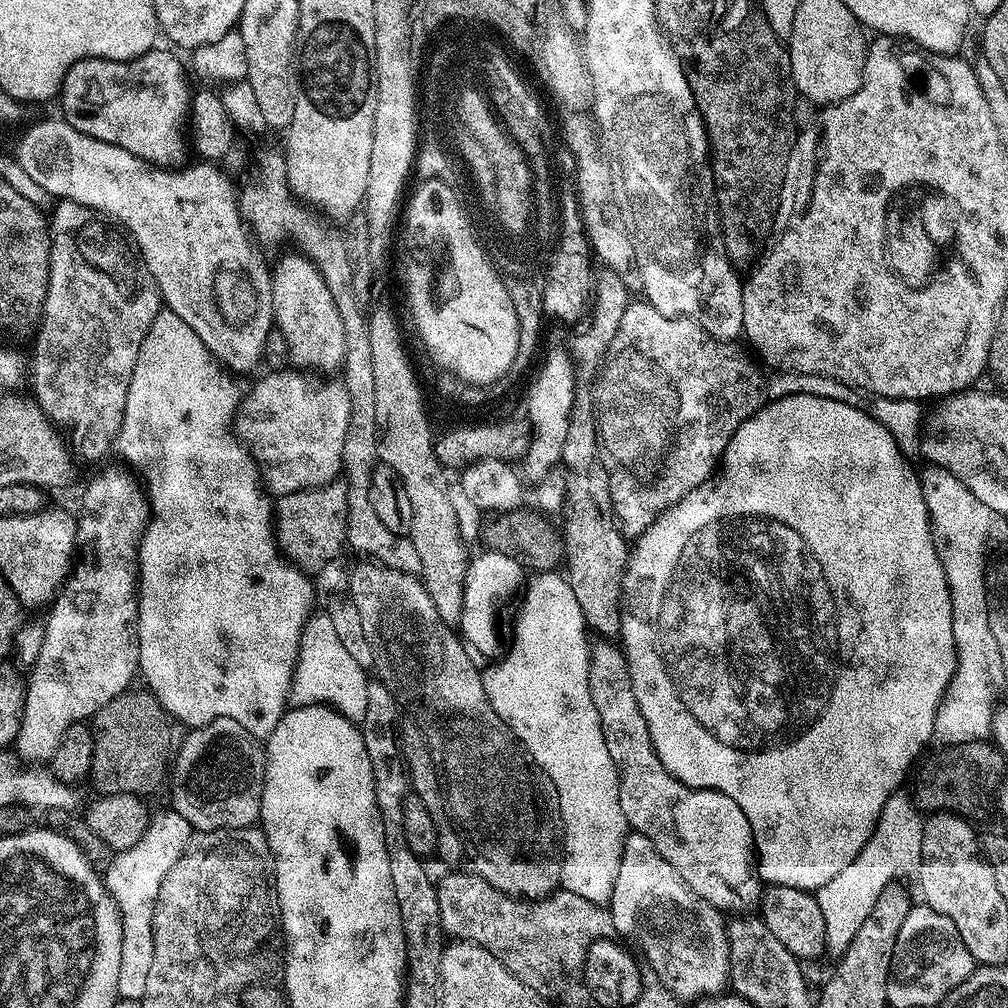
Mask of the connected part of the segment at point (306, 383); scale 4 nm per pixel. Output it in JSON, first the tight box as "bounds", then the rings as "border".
{"bounds":[238,371,350,497],"border":[[[269,371],[248,396],[246,392],[238,409],[239,431],[250,445],[256,463],[266,469],[267,487],[277,497],[329,484],[344,467],[350,394],[339,379],[319,380],[304,372],[307,371]]]}

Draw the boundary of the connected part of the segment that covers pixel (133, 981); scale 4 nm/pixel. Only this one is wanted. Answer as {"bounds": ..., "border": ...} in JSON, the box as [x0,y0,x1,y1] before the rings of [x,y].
{"bounds":[102,810,194,1002],"border":[[[165,810],[151,817],[148,830],[132,848],[113,855],[110,870],[102,879],[118,906],[122,920],[122,970],[118,970],[117,997],[121,1001],[139,1002],[146,994],[146,981],[150,975],[150,962],[154,962],[152,949],[152,919],[156,913],[159,891],[162,890],[164,876],[170,874],[174,862],[184,852],[194,829],[182,814]]]}

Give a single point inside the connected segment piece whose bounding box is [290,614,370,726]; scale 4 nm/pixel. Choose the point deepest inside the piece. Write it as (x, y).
(326, 673)

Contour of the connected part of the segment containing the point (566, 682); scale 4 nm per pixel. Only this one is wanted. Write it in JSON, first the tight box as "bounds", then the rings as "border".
{"bounds":[483,571,630,905],"border":[[[559,571],[537,572],[529,575],[526,580],[526,587],[523,589],[524,601],[516,612],[516,629],[512,632],[512,645],[507,645],[506,651],[495,662],[489,663],[489,668],[483,669],[484,696],[492,707],[492,715],[500,719],[501,724],[512,733],[521,748],[530,757],[533,764],[539,771],[548,775],[550,782],[556,788],[558,802],[560,803],[560,822],[562,825],[562,859],[564,862],[563,887],[578,894],[587,901],[607,905],[614,894],[614,878],[618,878],[618,866],[624,849],[624,837],[630,829],[626,818],[622,814],[622,802],[620,801],[620,775],[614,766],[614,758],[610,758],[610,750],[606,750],[606,742],[602,738],[598,710],[594,710],[594,698],[590,698],[590,662],[592,654],[590,643],[588,644],[589,633],[586,631],[582,606],[578,606],[578,598],[574,598],[574,590],[570,590],[570,582],[567,575]]]}

